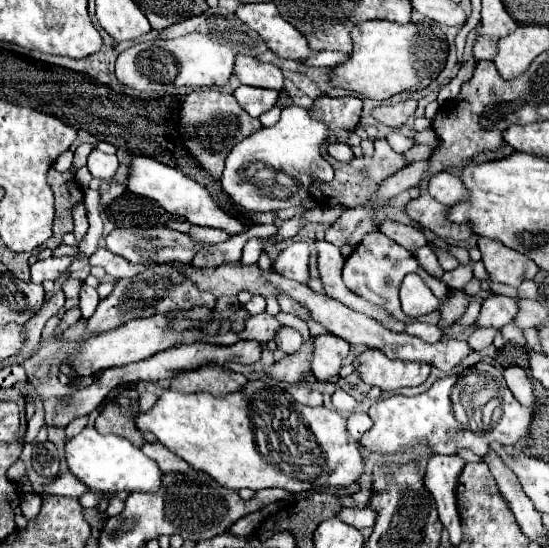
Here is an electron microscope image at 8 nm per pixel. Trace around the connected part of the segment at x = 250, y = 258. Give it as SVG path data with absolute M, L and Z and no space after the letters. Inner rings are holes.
M251 238L243 246L243 264L255 264L261 256L261 238Z

